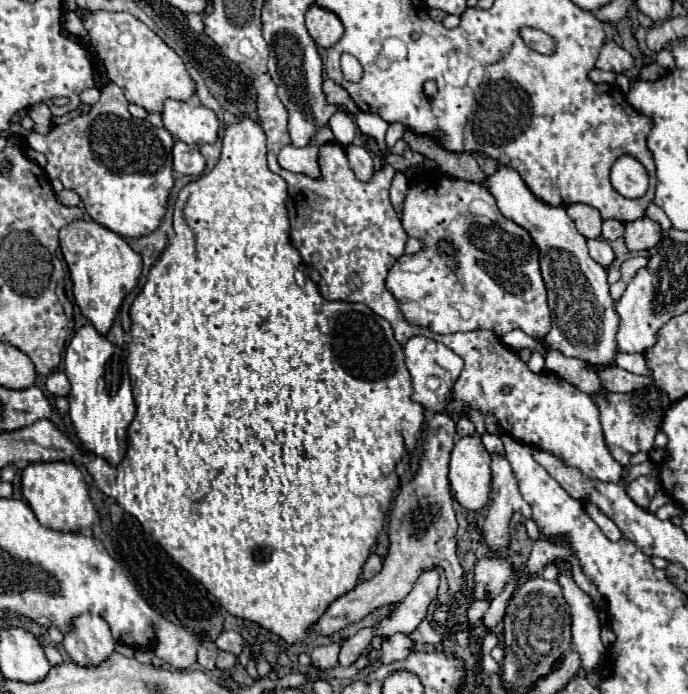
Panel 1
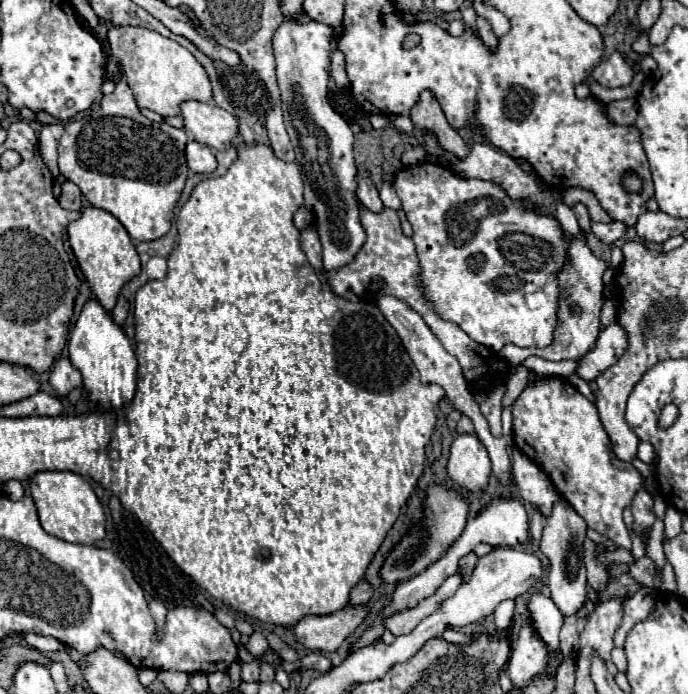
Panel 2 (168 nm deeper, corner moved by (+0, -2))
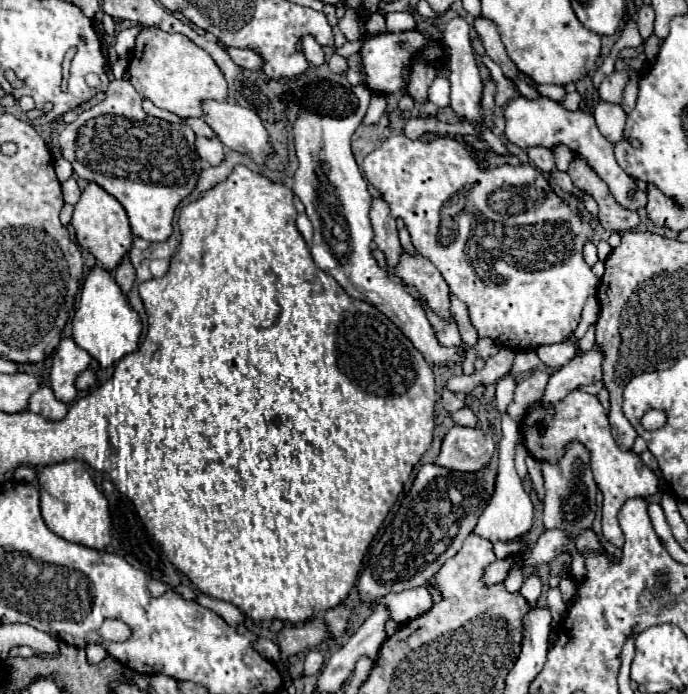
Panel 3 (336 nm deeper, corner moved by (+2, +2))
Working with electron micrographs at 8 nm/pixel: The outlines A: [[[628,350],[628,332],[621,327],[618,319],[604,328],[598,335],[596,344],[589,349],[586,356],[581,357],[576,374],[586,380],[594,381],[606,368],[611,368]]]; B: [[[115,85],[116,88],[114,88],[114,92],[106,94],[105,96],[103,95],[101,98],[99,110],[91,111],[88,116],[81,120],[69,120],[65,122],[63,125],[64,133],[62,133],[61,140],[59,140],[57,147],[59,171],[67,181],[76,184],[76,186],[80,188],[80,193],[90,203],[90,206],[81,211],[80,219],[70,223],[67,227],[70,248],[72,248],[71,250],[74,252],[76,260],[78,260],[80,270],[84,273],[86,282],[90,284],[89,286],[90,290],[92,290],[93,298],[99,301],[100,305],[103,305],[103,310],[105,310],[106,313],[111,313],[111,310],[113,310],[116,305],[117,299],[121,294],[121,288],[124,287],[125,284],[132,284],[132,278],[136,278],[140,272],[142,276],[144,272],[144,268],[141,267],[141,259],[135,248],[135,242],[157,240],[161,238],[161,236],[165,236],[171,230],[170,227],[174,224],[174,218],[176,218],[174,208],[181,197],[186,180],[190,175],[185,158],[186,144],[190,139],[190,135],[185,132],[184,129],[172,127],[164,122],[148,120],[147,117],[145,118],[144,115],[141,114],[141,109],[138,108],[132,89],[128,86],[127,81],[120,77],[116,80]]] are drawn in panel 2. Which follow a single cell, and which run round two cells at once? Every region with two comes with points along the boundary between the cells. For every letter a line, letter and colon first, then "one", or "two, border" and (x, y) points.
A: one
B: two, border (90, 206), (105, 209), (127, 231), (127, 234), (134, 242)

